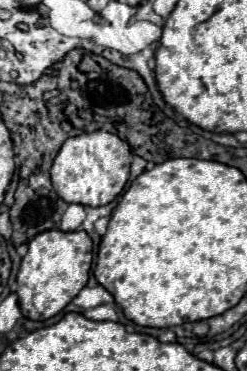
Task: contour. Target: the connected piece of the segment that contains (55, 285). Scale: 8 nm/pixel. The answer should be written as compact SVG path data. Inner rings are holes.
M59 229L45 231L29 243L17 273L19 307L27 319L45 321L73 301L87 285L93 261L92 245L91 237L85 231L63 233Z

